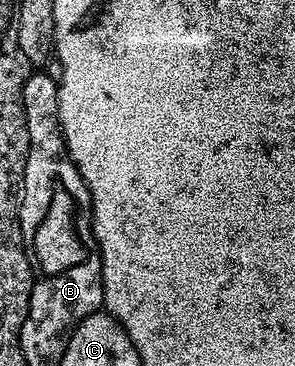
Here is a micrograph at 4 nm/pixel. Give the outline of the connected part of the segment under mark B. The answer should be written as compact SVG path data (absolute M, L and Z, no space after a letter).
M44 72L34 73L38 74L27 75L26 84L22 88L22 104L28 133L28 156L24 164L22 196L30 196L30 190L34 190L34 162L40 162L40 166L52 166L54 174L62 178L64 186L68 186L64 190L64 196L74 196L74 220L84 220L86 234L78 235L82 236L82 254L78 255L78 264L68 264L66 268L54 272L46 272L46 268L39 270L42 276L37 277L32 284L35 291L32 314L72 314L72 318L80 321L80 314L85 317L88 313L95 313L104 304L100 252L96 248L96 237L92 235L92 201L78 168L68 158L68 149L64 147L64 137L58 120L57 79L53 75L51 78L48 74L40 74Z

